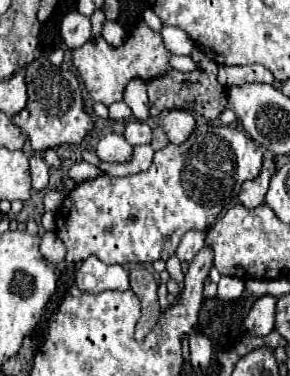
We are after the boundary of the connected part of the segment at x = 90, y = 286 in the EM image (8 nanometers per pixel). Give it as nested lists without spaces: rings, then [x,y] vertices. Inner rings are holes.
[[[96,256],[82,262],[76,272],[76,286],[82,292],[104,292],[104,290],[128,290],[128,272],[118,264],[104,264]]]

